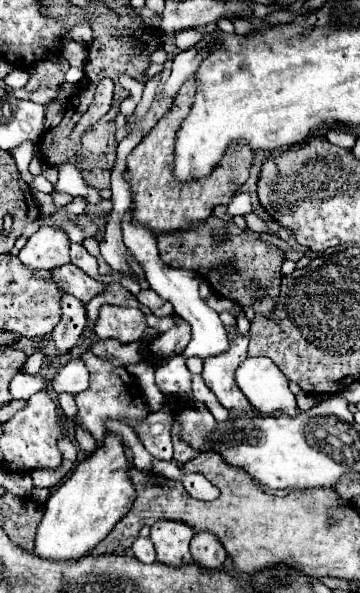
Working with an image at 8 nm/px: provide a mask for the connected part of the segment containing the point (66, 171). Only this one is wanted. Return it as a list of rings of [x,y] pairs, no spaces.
[[[62,166],[58,168],[58,182],[54,186],[54,192],[64,192],[64,194],[70,194],[71,196],[86,196],[88,198],[88,206],[84,210],[84,214],[88,218],[92,216],[98,216],[100,210],[96,208],[96,204],[102,200],[98,190],[90,188],[84,180],[82,180],[82,174],[80,170],[76,170],[74,166]]]

